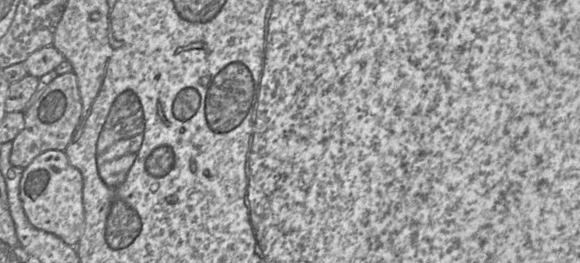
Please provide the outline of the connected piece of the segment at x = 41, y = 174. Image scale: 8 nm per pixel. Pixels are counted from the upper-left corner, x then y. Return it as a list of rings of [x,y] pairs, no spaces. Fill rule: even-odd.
[[[48,150],[38,155],[23,170],[19,195],[24,212],[35,228],[54,234],[69,246],[76,247],[85,226],[83,177],[80,171],[70,164],[64,151]]]

